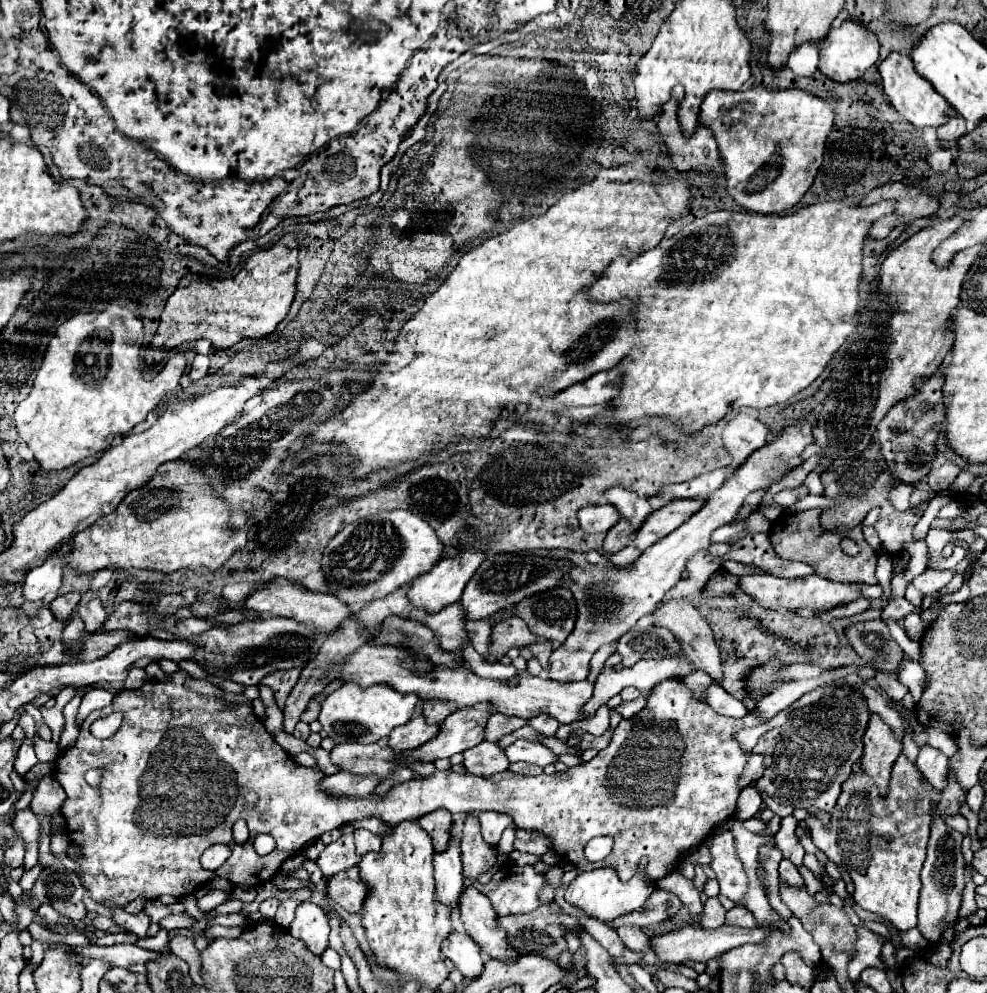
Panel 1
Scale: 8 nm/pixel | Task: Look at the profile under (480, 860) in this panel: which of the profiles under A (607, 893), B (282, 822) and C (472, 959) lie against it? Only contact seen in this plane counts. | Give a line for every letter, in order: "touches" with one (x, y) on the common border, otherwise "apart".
A: apart
B: touches (469, 811)
C: apart

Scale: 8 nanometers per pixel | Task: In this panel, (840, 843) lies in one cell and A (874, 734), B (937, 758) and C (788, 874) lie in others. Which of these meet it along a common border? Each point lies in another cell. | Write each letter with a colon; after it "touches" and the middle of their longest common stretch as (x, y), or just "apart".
A: touches (889, 779)
B: touches (921, 773)
C: apart

